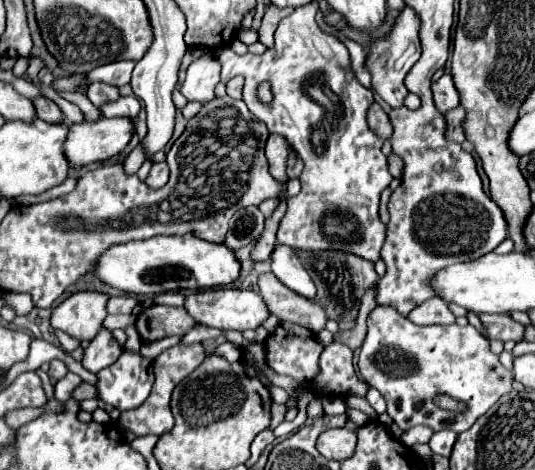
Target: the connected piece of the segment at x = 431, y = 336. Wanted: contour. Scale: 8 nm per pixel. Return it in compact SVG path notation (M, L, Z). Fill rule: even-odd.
M377 306L367 318L367 336L359 354L359 374L371 388L377 388L383 394L383 398L387 400L387 414L403 432L417 424L429 426L435 432L445 428L453 432L465 432L503 394L513 390L513 372L499 362L499 356L491 352L489 342L477 332L477 328L473 328L471 324L469 326L459 326L459 324L415 326L391 306ZM441 392L457 400L463 400L467 404L467 412L455 414L437 408L433 404L433 398Z

